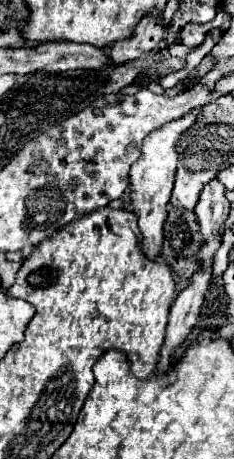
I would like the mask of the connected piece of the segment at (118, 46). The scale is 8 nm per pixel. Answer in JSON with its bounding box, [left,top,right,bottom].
[110,16,166,66]

